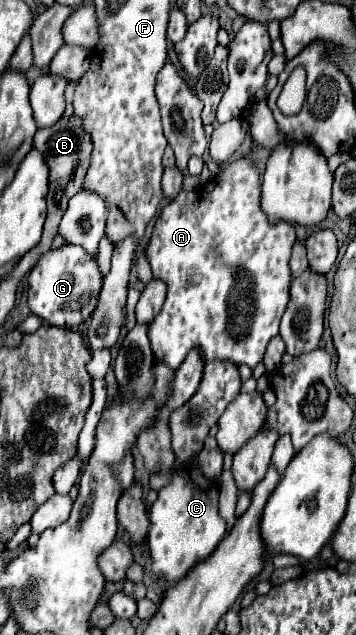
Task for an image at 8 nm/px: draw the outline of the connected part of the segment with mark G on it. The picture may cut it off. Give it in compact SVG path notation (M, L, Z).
M64 244L58 250L48 250L40 256L28 276L28 306L50 326L76 328L76 322L90 318L98 304L102 288L102 272L98 268L98 256L88 256L84 248Z

